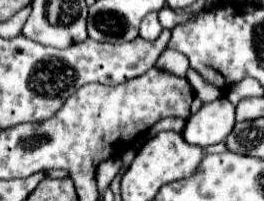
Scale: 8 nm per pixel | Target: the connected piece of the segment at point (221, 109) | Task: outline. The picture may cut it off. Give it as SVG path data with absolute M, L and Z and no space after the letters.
M217 99L203 105L185 125L183 137L191 145L209 147L227 139L235 125L235 105L231 101Z

